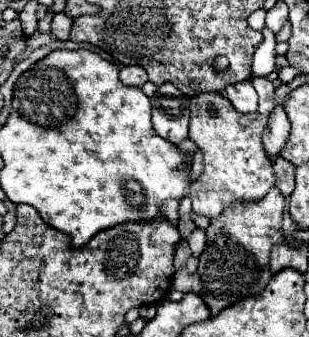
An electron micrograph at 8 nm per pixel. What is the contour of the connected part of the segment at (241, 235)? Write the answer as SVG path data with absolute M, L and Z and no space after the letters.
M272 188L262 200L258 202L250 202L250 204L234 204L228 206L220 218L210 220L210 228L206 230L208 236L208 246L204 248L202 256L200 256L200 264L196 274L188 274L188 272L176 272L172 276L172 288L180 290L180 292L194 292L198 294L208 310L210 316L216 316L220 310L242 302L246 298L258 296L270 282L272 274L268 270L268 262L270 262L270 250L274 244L282 244L284 236L282 236L282 212L284 212L284 196L280 194L278 188Z

